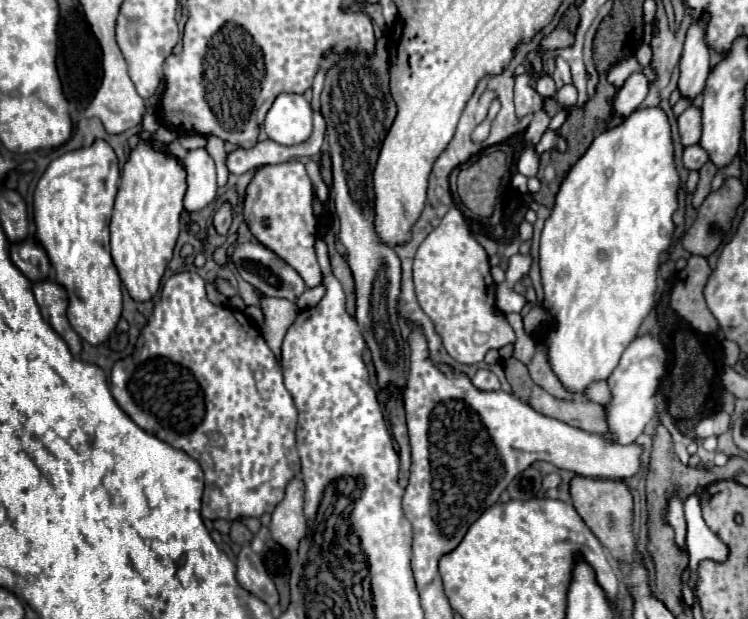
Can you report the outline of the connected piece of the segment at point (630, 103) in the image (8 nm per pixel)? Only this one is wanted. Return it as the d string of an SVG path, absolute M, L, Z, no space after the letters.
M642 72L630 74L630 78L624 82L624 86L616 94L614 114L630 116L646 96L648 96L648 78Z

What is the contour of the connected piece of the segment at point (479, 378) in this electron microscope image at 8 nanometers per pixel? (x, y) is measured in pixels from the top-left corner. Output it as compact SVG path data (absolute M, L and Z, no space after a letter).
M478 370L476 376L472 378L472 384L482 390L482 392L490 392L490 390L500 390L500 382L498 378L490 372L490 370Z

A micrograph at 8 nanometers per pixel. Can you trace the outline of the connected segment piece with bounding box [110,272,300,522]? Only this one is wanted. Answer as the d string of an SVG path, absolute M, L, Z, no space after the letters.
M180 272L164 282L160 300L154 304L154 312L140 334L134 354L112 366L110 390L118 406L142 430L200 462L206 476L202 516L232 522L274 512L284 498L288 480L300 472L294 438L298 412L284 388L282 370L260 330L244 312L214 306L206 298L204 280L196 272Z

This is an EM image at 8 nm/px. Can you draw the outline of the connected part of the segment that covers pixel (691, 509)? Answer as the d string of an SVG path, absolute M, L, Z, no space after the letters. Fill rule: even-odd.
M690 494L686 500L684 500L684 512L686 512L686 522L688 522L688 536L686 536L686 546L688 546L688 550L690 550L690 566L688 566L688 572L690 572L690 576L688 576L688 586L692 588L692 592L694 592L694 588L696 588L696 574L698 574L698 562L711 559L716 562L723 562L728 557L728 546L724 544L708 526L706 526L706 522L704 522L704 518L702 518L702 514L700 514L700 498L698 498L698 494Z

